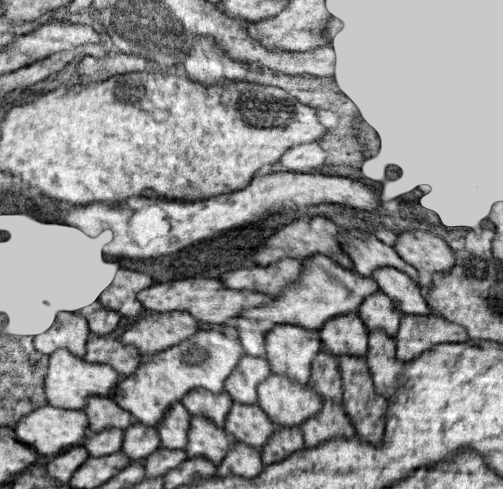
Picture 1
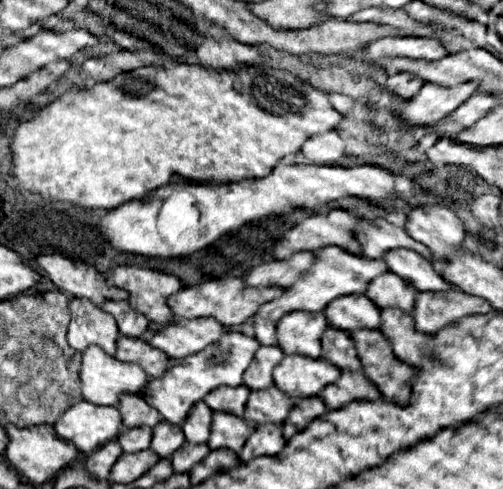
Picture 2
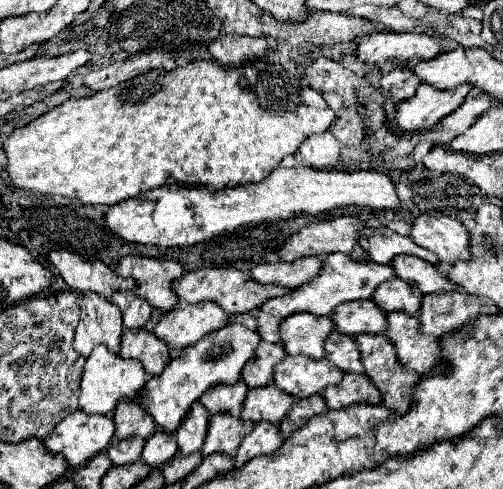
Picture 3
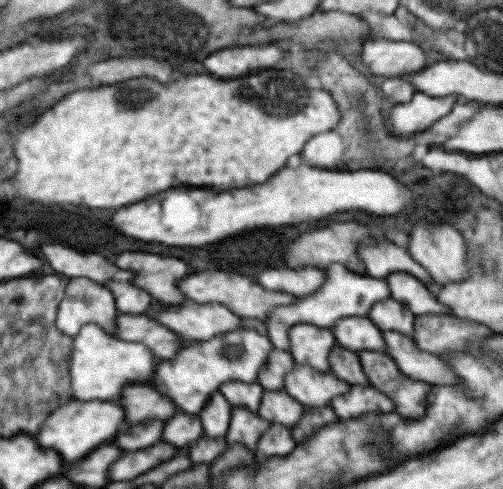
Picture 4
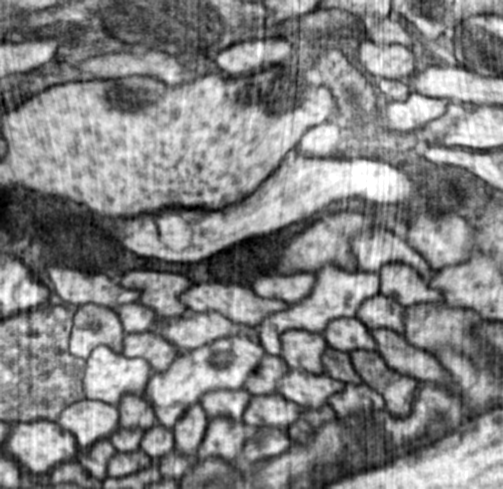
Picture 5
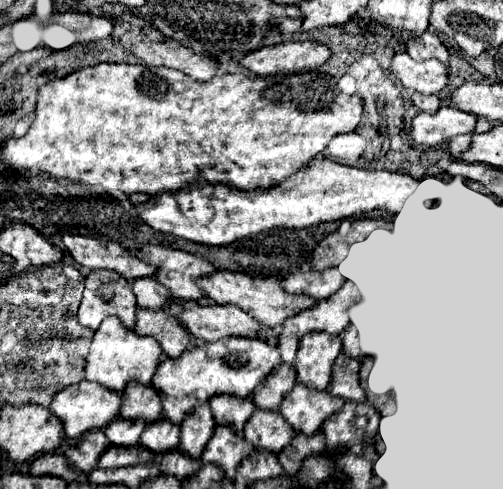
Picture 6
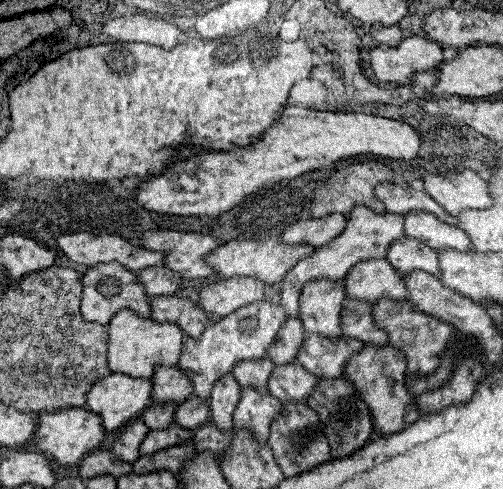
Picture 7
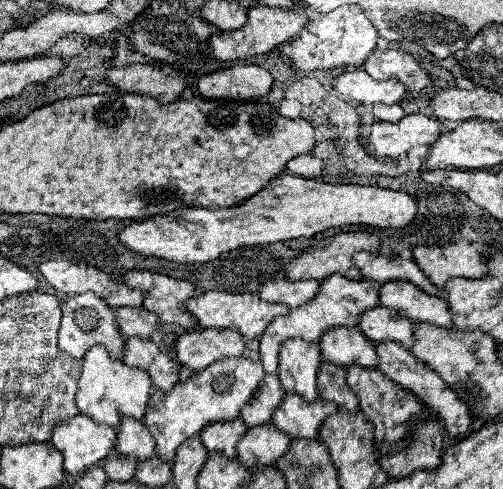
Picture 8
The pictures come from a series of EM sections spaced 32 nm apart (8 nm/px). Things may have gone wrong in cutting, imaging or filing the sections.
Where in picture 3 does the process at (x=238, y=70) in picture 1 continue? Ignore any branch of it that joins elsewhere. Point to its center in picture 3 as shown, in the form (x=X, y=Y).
(x=227, y=49)

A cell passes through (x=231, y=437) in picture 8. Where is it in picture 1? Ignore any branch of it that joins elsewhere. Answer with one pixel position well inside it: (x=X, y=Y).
(x=213, y=407)

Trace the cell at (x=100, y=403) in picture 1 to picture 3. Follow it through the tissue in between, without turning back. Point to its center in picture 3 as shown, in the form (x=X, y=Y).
(x=131, y=420)

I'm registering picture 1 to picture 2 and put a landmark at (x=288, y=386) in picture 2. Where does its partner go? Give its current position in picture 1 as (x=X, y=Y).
(x=272, y=410)

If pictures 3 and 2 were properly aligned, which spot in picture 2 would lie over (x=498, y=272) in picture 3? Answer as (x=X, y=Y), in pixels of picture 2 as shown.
(x=495, y=271)

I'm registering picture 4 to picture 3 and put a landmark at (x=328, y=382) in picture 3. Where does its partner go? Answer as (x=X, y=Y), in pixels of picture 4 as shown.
(x=334, y=393)

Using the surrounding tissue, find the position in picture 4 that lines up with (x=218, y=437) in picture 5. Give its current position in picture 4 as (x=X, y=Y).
(x=242, y=428)

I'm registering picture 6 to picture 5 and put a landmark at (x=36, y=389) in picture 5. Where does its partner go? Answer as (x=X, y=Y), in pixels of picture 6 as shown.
(x=34, y=362)

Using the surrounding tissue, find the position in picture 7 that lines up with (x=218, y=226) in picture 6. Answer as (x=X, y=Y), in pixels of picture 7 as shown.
(x=212, y=196)

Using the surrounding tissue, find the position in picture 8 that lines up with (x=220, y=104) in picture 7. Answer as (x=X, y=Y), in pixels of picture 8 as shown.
(x=207, y=165)

